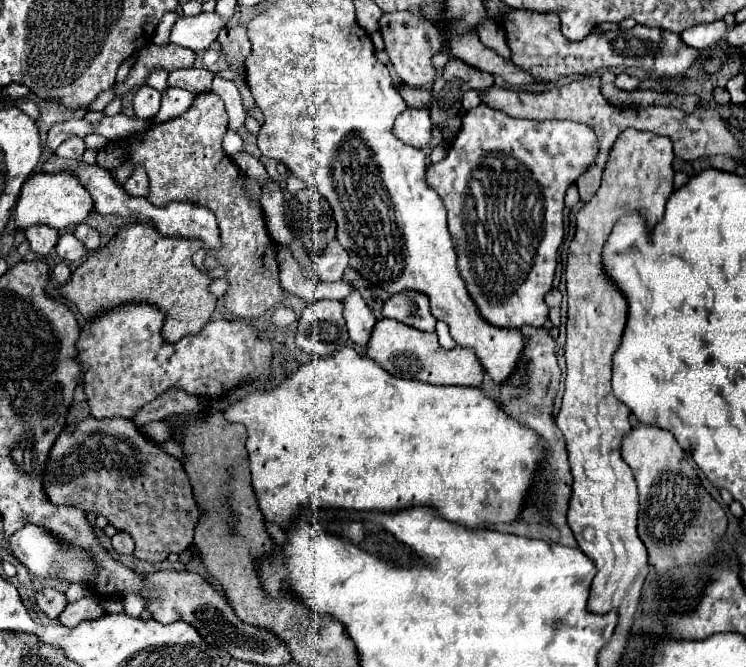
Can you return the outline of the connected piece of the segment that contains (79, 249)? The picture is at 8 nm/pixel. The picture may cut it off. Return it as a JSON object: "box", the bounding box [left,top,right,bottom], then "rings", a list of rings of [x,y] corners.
{"box":[56,234,88,262],"rings":[[[74,234],[60,236],[58,244],[56,244],[56,252],[66,262],[78,262],[78,260],[82,260],[88,254],[86,246],[82,246],[82,242]]]}

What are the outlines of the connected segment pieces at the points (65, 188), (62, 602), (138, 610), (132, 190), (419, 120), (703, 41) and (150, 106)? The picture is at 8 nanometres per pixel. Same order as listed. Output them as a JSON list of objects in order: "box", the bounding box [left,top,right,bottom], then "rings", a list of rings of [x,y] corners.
[{"box":[14,172,94,230],"rings":[[[38,172],[38,174],[32,174],[22,184],[16,212],[14,212],[14,222],[18,230],[26,230],[28,226],[42,226],[42,224],[60,230],[60,228],[68,228],[70,224],[80,224],[92,212],[92,208],[94,208],[94,202],[88,190],[82,188],[72,174]]]},{"box":[36,588,68,618],"rings":[[[42,588],[42,590],[38,590],[36,602],[38,602],[40,610],[42,610],[48,618],[58,618],[60,612],[64,610],[64,606],[68,604],[66,594],[60,592],[60,590],[54,590],[54,588]]]},{"box":[124,592,148,616],"rings":[[[128,592],[124,596],[124,608],[128,614],[142,616],[142,612],[148,608],[148,598],[142,596],[142,592]]]},{"box":[124,166,148,196],"rings":[[[138,166],[138,168],[134,170],[134,174],[126,180],[124,190],[126,190],[126,194],[130,194],[130,196],[148,196],[148,176],[146,176],[144,168],[140,168],[140,166]]]},{"box":[394,108,432,148],"rings":[[[406,108],[394,122],[394,136],[414,148],[424,148],[430,142],[432,122],[428,110]]]},{"box":[682,22,726,50],"rings":[[[712,22],[712,24],[694,26],[686,32],[682,32],[682,40],[688,46],[694,46],[698,50],[706,50],[706,48],[720,44],[724,34],[726,34],[726,22]]]},{"box":[134,86,160,120],"rings":[[[150,86],[138,88],[138,92],[134,94],[136,116],[144,118],[144,120],[152,120],[158,110],[160,110],[160,92],[150,88]]]}]

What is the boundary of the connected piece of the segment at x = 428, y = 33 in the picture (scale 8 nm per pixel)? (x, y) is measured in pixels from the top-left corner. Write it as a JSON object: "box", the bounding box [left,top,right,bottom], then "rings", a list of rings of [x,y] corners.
{"box":[380,12,440,88],"rings":[[[392,12],[380,18],[380,32],[386,46],[384,50],[404,84],[418,88],[434,80],[436,70],[432,68],[430,58],[440,50],[440,34],[432,22],[426,22],[422,16],[416,16],[412,12]]]}

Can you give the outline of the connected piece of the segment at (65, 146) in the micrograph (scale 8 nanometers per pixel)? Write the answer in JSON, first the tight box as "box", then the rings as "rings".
{"box":[56,136,86,160],"rings":[[[70,136],[68,140],[64,140],[56,154],[62,156],[62,158],[70,158],[70,160],[82,160],[82,154],[84,154],[86,146],[84,146],[84,140],[80,136]]]}

